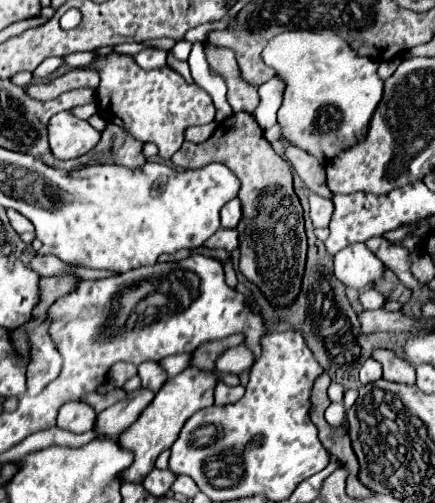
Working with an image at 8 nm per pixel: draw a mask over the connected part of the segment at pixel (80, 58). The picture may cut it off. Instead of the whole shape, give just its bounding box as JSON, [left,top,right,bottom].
[62,53,96,69]

